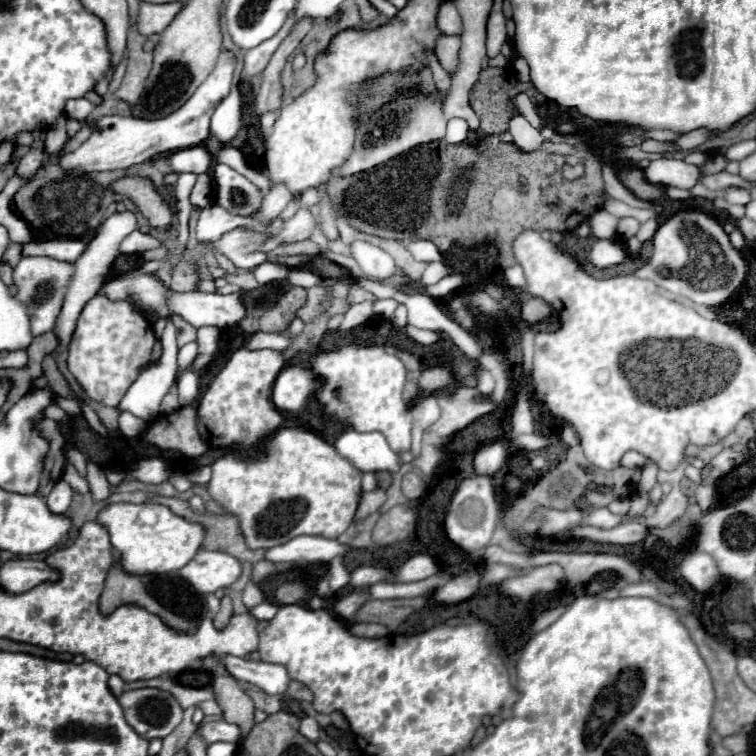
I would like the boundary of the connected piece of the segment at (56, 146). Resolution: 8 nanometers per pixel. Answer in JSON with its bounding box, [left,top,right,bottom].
[44,118,68,154]

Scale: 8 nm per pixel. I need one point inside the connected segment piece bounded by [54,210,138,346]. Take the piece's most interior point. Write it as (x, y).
(92, 267)

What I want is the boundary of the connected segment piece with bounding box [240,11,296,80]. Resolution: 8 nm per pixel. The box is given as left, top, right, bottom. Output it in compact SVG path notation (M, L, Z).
M292 11L286 20L286 24L280 28L280 32L278 32L274 38L264 40L264 42L262 42L262 44L258 44L256 48L250 48L250 50L244 54L240 78L248 80L248 78L258 76L258 74L266 68L266 64L268 64L268 60L270 60L270 56L274 54L274 50L278 48L278 44L288 36L295 23L295 11Z

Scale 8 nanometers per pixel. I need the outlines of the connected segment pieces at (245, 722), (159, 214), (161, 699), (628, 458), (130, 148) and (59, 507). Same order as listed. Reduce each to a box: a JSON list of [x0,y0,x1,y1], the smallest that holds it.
[[202,654,254,738],[112,178,172,228],[118,688,182,740],[622,452,648,468],[58,50,236,172],[46,480,72,514]]

